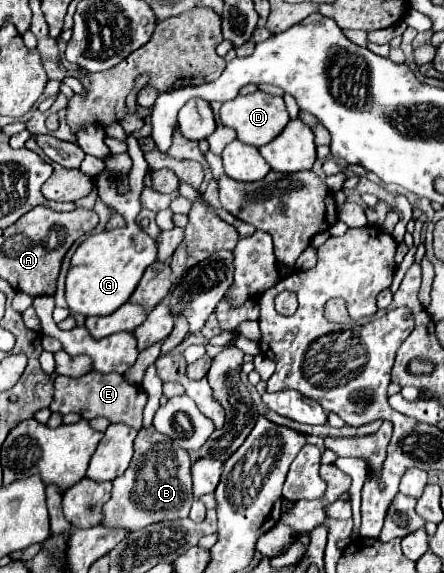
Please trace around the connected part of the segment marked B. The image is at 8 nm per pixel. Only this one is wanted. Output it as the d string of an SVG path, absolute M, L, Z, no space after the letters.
M153 426L141 428L135 438L135 454L131 460L131 466L125 470L123 476L113 480L113 494L111 500L105 504L105 518L101 524L115 526L115 528L127 528L127 530L139 530L149 524L161 522L161 520L179 520L189 516L189 508L193 504L193 492L191 492L191 460L187 450L179 448L169 436L159 434Z

